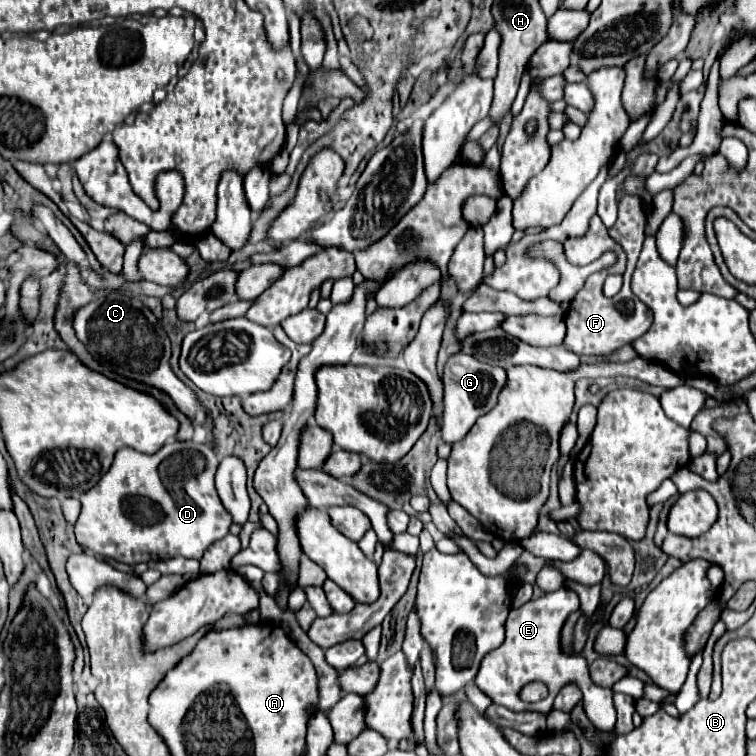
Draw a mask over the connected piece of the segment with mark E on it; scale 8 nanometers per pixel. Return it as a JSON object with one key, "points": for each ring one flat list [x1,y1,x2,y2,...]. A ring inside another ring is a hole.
{"points":[[566,587,554,591,554,593,544,593,536,601,528,601,526,605,512,609,508,619,506,619,506,641,496,649,490,651,478,669,476,675,476,685,492,697,494,703,504,705,510,711,542,711,548,713,552,709,552,701,560,687,576,683,584,695,584,709,590,711,590,721,602,729,610,731,616,725,616,711,612,703,612,689,598,687,590,681,588,675,588,663,584,657,574,657,574,655,564,655,560,651,560,629,564,625,564,619,572,613,578,611,580,601,578,595],[530,681,542,681,548,687,548,697,538,701,538,703,524,703,520,699,520,691,526,683]]}

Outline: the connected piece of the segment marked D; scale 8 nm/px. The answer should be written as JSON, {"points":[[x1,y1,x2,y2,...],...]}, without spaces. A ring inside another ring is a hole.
{"points":[[170,439,152,455,144,455,134,449,118,451,110,471,100,479,96,487,80,497,82,511,74,529,78,543,94,553,118,559,120,563,128,565,138,565,142,561,148,563,154,557,176,555,182,555,186,559,200,559,210,543,222,539,232,525,232,517,230,513,226,513,226,507,218,499,214,487,218,465,220,461,214,449,194,441]]}

